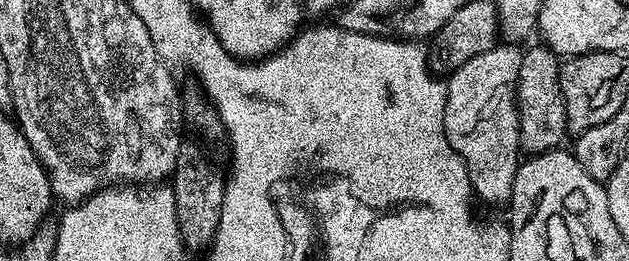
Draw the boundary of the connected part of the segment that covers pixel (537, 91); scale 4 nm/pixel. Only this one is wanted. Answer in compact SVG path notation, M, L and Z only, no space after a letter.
M536 44L528 51L527 49L521 55L519 64L519 80L517 81L517 115L519 116L519 140L521 141L520 149L526 155L546 154L548 150L558 149L561 142L567 135L569 125L567 124L567 112L565 111L565 101L563 92L559 84L561 75L561 62L558 55L554 54L548 46Z

